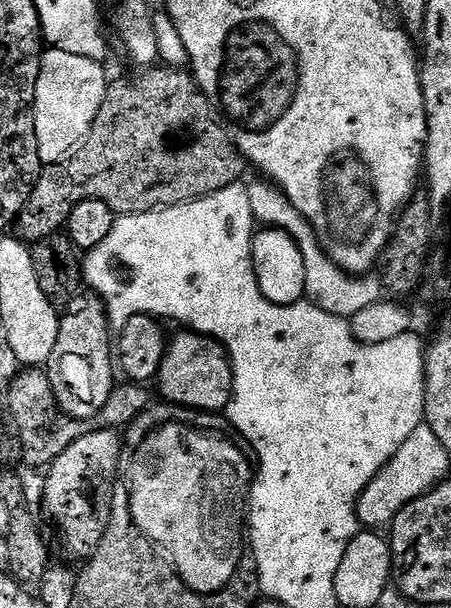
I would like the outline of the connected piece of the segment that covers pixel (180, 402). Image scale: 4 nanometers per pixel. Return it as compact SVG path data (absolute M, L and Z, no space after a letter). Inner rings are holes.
M176 332L167 339L162 356L160 371L156 373L155 385L160 385L160 394L165 403L173 406L185 406L187 410L201 412L224 412L227 411L232 399L232 364L228 361L228 352L214 338L206 334L195 332Z

